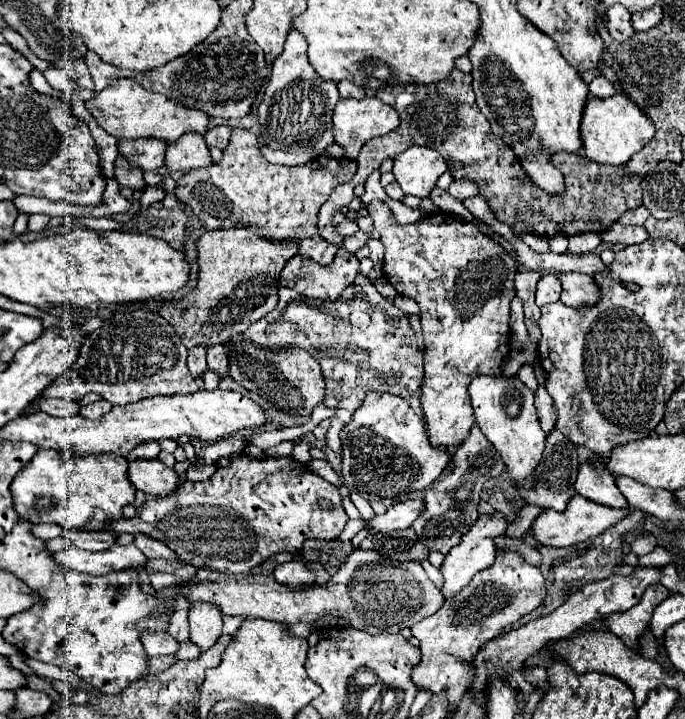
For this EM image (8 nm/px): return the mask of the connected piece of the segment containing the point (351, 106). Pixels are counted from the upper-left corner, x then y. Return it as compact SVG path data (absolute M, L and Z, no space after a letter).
M364 97L360 101L358 99L340 99L336 103L334 115L332 115L332 135L334 135L334 141L346 149L346 157L356 159L360 147L366 141L394 131L398 127L398 123L400 123L400 117L398 117L396 109L382 103L376 97Z

